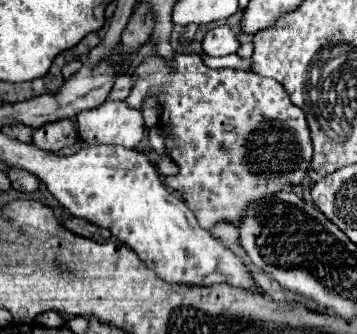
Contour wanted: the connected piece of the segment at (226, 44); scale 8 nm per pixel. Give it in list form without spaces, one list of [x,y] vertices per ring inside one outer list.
[[[218,24],[204,36],[202,48],[204,48],[204,54],[224,56],[224,54],[236,52],[240,48],[240,42],[238,42],[238,36],[226,24]]]

